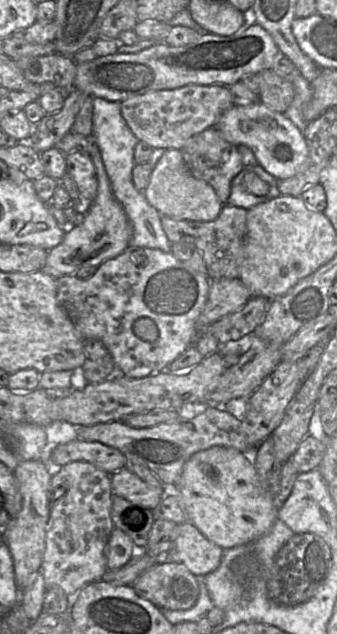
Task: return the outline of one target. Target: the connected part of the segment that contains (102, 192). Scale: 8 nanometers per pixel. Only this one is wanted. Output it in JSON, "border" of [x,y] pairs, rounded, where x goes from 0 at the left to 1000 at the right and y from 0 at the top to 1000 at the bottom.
{"border":[[[273,213],[267,249],[282,262],[291,303],[270,320],[252,347],[193,368],[187,380],[142,396],[134,420],[119,426],[172,440],[190,434],[226,432],[243,421],[294,421],[312,412],[365,399],[392,374],[395,360],[359,322],[341,314],[315,273],[294,232]]]}

